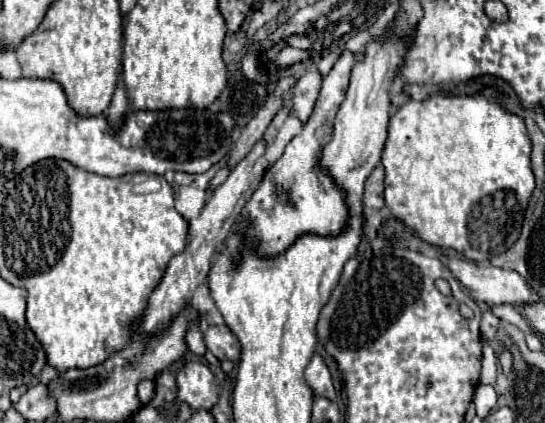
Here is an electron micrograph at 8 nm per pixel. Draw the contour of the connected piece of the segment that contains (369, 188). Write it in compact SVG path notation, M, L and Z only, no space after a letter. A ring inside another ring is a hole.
M379 164L371 176L367 178L365 182L365 194L363 194L363 206L367 208L383 208L385 202L383 202L383 190L385 190L385 170L383 166Z

